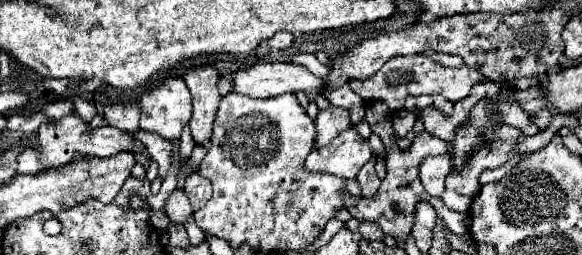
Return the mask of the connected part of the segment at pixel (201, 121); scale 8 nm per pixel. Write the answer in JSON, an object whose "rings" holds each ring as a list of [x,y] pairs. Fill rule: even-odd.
{"rings":[[[212,66],[194,68],[184,76],[184,80],[192,94],[192,104],[194,104],[194,114],[188,124],[192,130],[192,140],[194,144],[204,146],[212,138],[212,124],[220,102],[218,72]]]}

